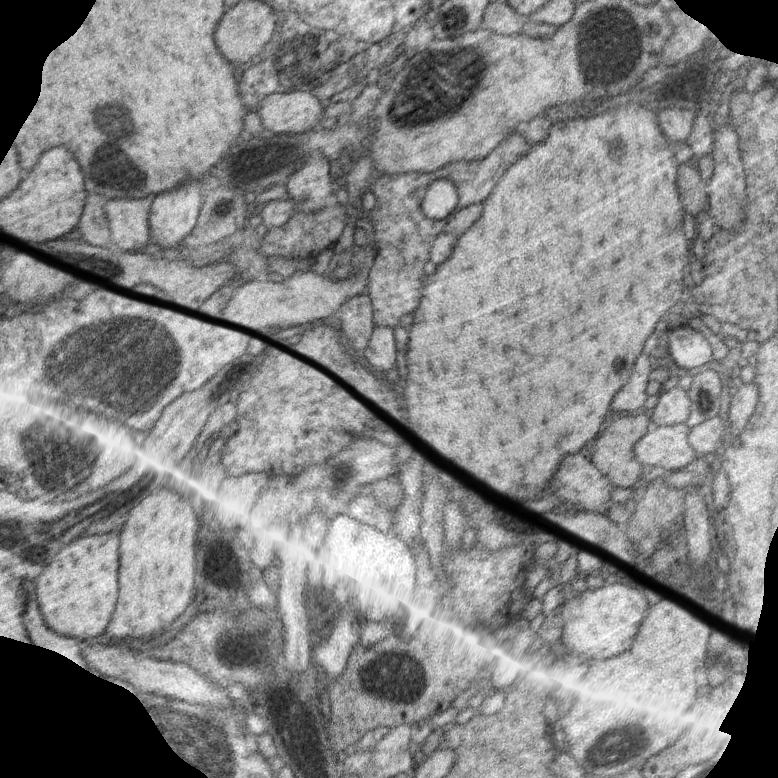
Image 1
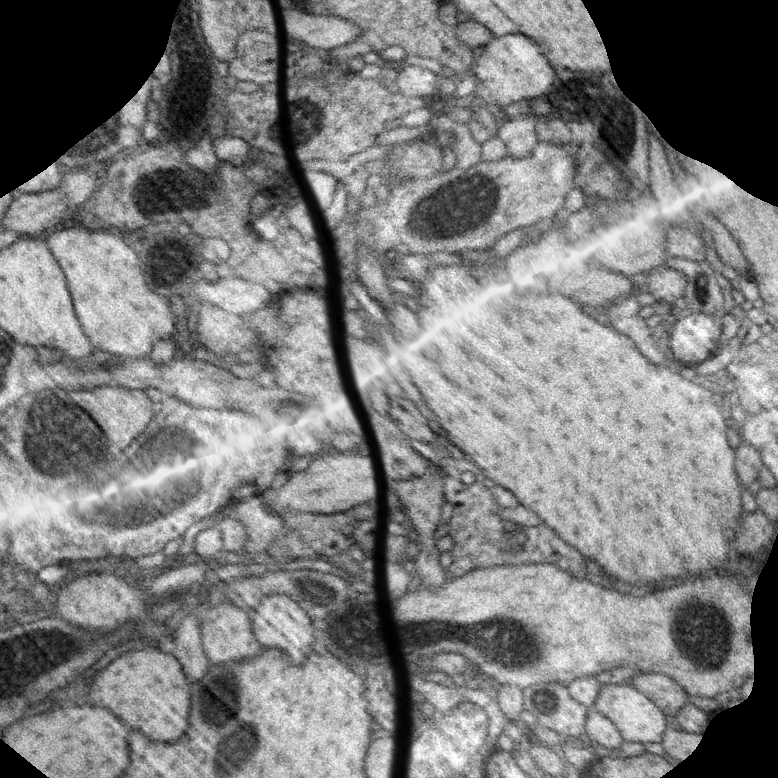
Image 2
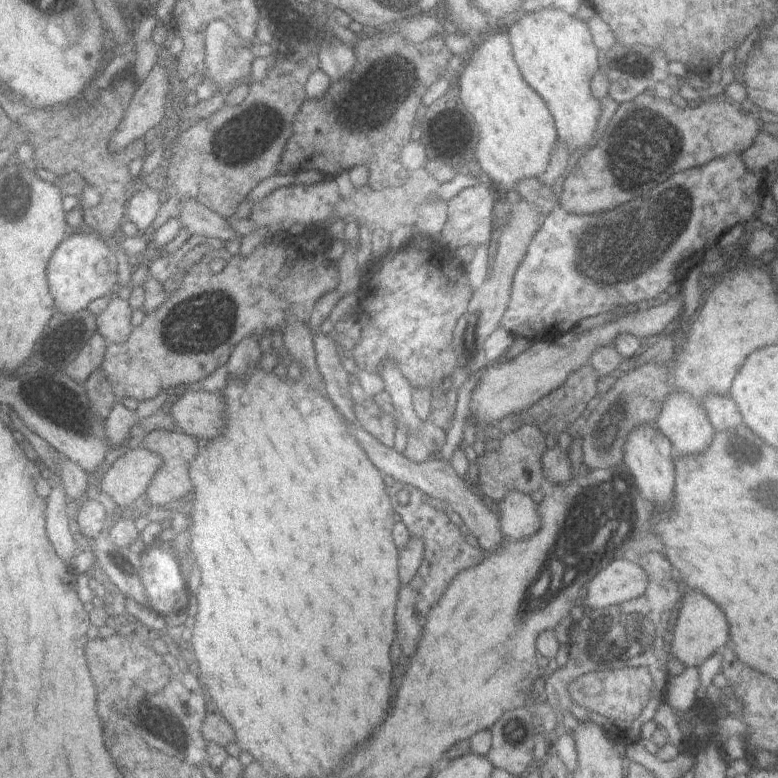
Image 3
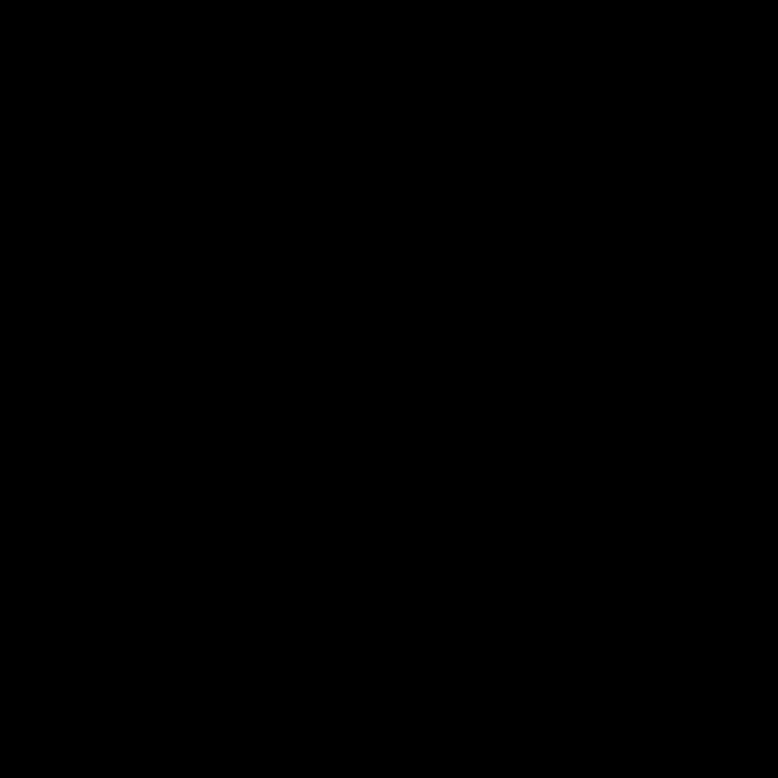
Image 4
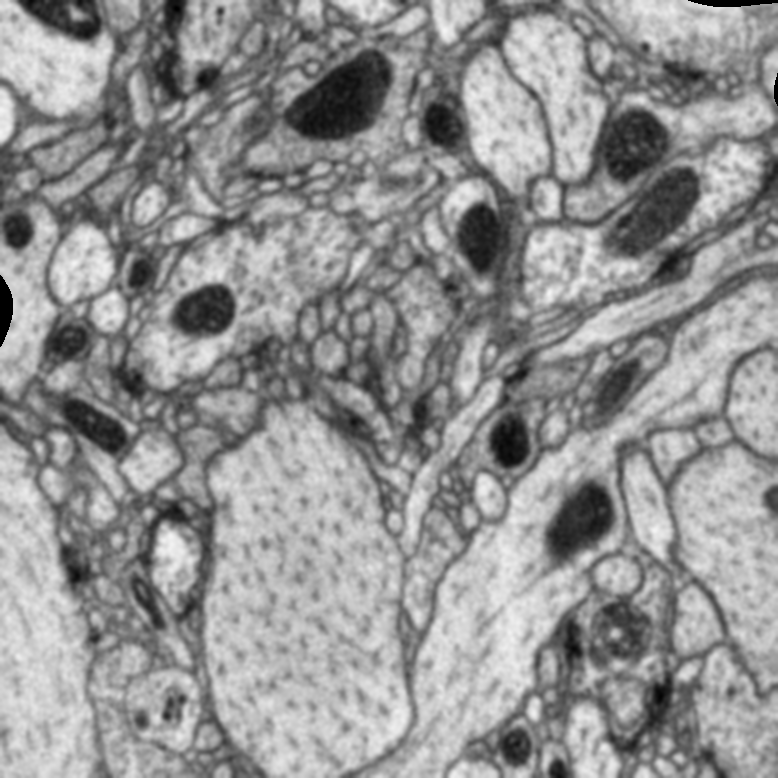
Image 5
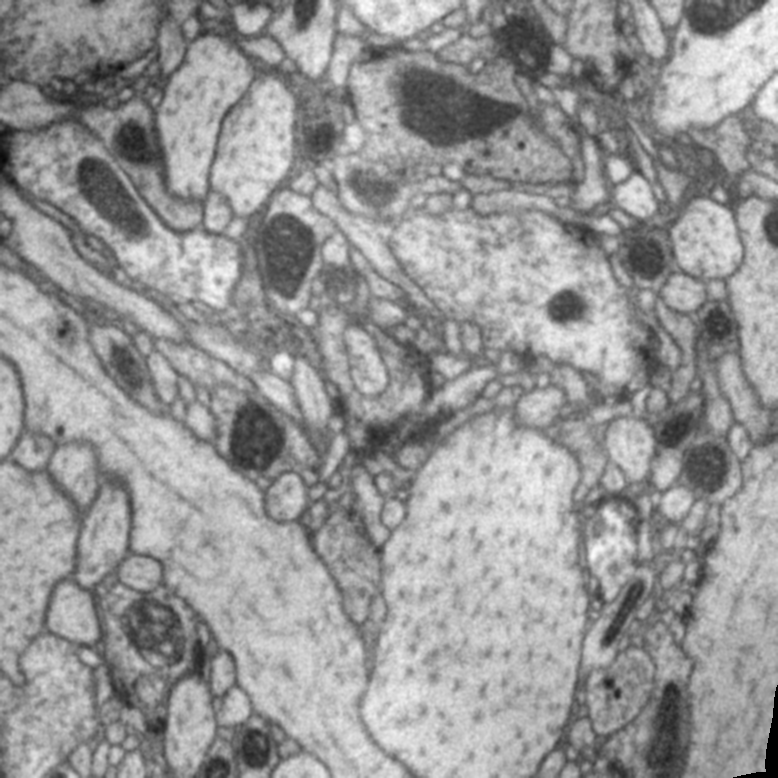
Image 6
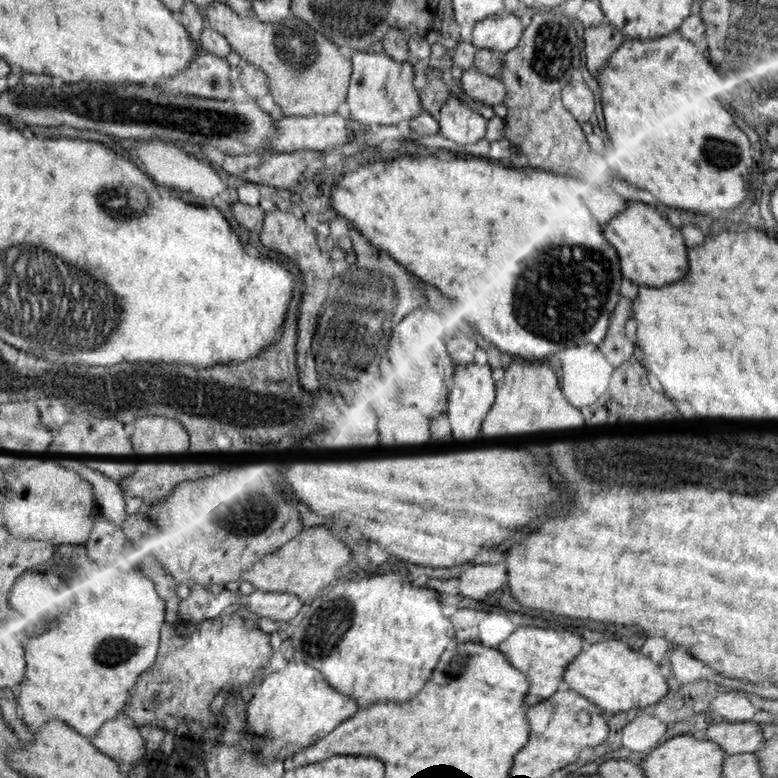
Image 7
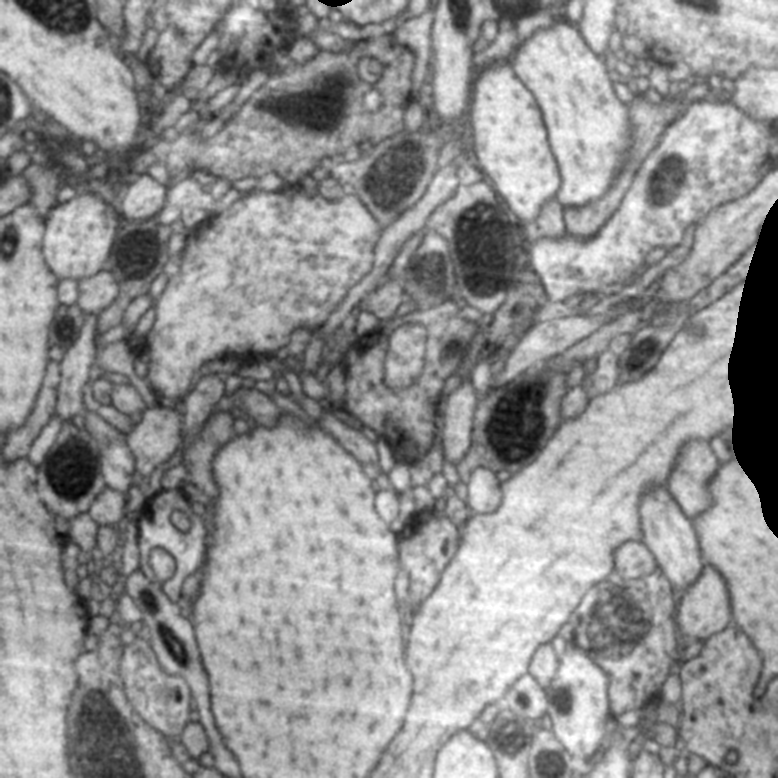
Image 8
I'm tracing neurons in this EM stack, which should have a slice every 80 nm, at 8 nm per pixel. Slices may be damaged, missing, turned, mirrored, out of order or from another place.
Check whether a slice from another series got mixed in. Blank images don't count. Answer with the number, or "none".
7

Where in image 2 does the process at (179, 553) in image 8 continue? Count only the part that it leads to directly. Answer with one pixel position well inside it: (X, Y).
(697, 335)

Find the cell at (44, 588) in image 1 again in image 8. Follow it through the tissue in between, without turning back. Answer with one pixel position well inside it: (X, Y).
(589, 128)

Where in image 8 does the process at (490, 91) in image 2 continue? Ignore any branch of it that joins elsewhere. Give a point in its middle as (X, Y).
(80, 237)

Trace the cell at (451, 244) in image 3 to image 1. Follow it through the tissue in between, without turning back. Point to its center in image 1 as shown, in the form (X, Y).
(210, 475)

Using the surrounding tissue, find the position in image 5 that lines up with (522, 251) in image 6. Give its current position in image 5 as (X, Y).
(254, 244)

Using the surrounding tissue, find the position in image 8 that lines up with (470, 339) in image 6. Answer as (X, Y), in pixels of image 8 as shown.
(305, 336)

